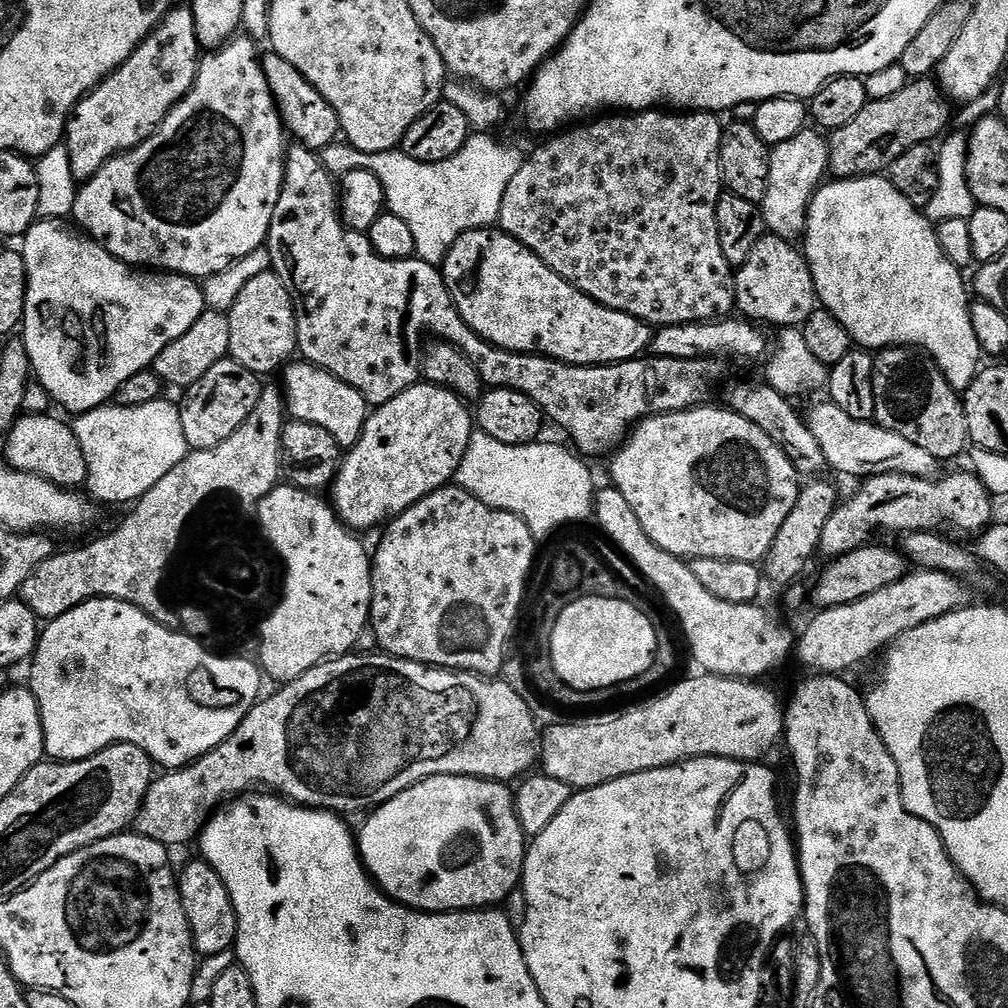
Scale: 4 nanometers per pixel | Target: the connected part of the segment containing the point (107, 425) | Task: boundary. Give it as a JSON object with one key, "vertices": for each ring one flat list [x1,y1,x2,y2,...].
{"vertices":[[167,398,146,402,146,406,105,406,82,412,75,417,72,429,78,438,78,446,82,446,82,458,86,458,87,491,93,501,101,500,104,504,131,505,139,501,151,488,158,486,158,482,162,482,162,478,166,478,166,474,170,474,170,470,174,470,190,451,182,430,179,407,175,403,172,405]]}

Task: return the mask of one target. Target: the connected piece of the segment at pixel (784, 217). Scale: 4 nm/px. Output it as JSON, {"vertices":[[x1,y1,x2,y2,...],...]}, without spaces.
{"vertices":[[819,131,799,132,794,134,794,138,771,149,770,178,766,186,766,198,762,201,764,226,771,235,793,242,805,235,808,208,816,197,816,189,825,183,827,172,828,142]]}

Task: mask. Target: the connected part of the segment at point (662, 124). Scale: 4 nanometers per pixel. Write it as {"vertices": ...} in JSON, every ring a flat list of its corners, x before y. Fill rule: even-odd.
{"vertices":[[672,110,608,114,603,118,581,123,579,126,569,127,545,139,548,141,533,156,529,155,525,159,522,170,514,174,514,182,506,186,506,198,502,198,498,227,501,232,510,234,510,238,522,242,522,246,538,254,538,258,542,258,542,262,546,262,546,266,550,266,554,274,558,274,582,294,594,298,594,302,607,308,625,312,653,326,699,324,705,320,727,317,736,306,736,281,734,269,726,262,726,254,722,254,722,238,718,234,716,213,722,195,720,139,723,133,724,129,720,128,715,114,695,110,688,110,683,114,677,114]]}

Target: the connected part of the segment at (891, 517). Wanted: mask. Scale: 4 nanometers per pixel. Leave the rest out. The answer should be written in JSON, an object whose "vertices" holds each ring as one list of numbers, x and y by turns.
{"vertices":[[971,471,952,472,945,480,941,478,914,478,902,474,882,474,870,476,863,481,864,484,848,501,841,503,836,513,826,522,826,530,822,530,822,542,820,543,819,555,824,558,835,558,850,554,856,548,863,548,869,543,868,540,875,532,934,532,943,529,943,524,949,524,960,532,972,532,979,534,993,523,992,504,993,497,988,495,986,486]]}

